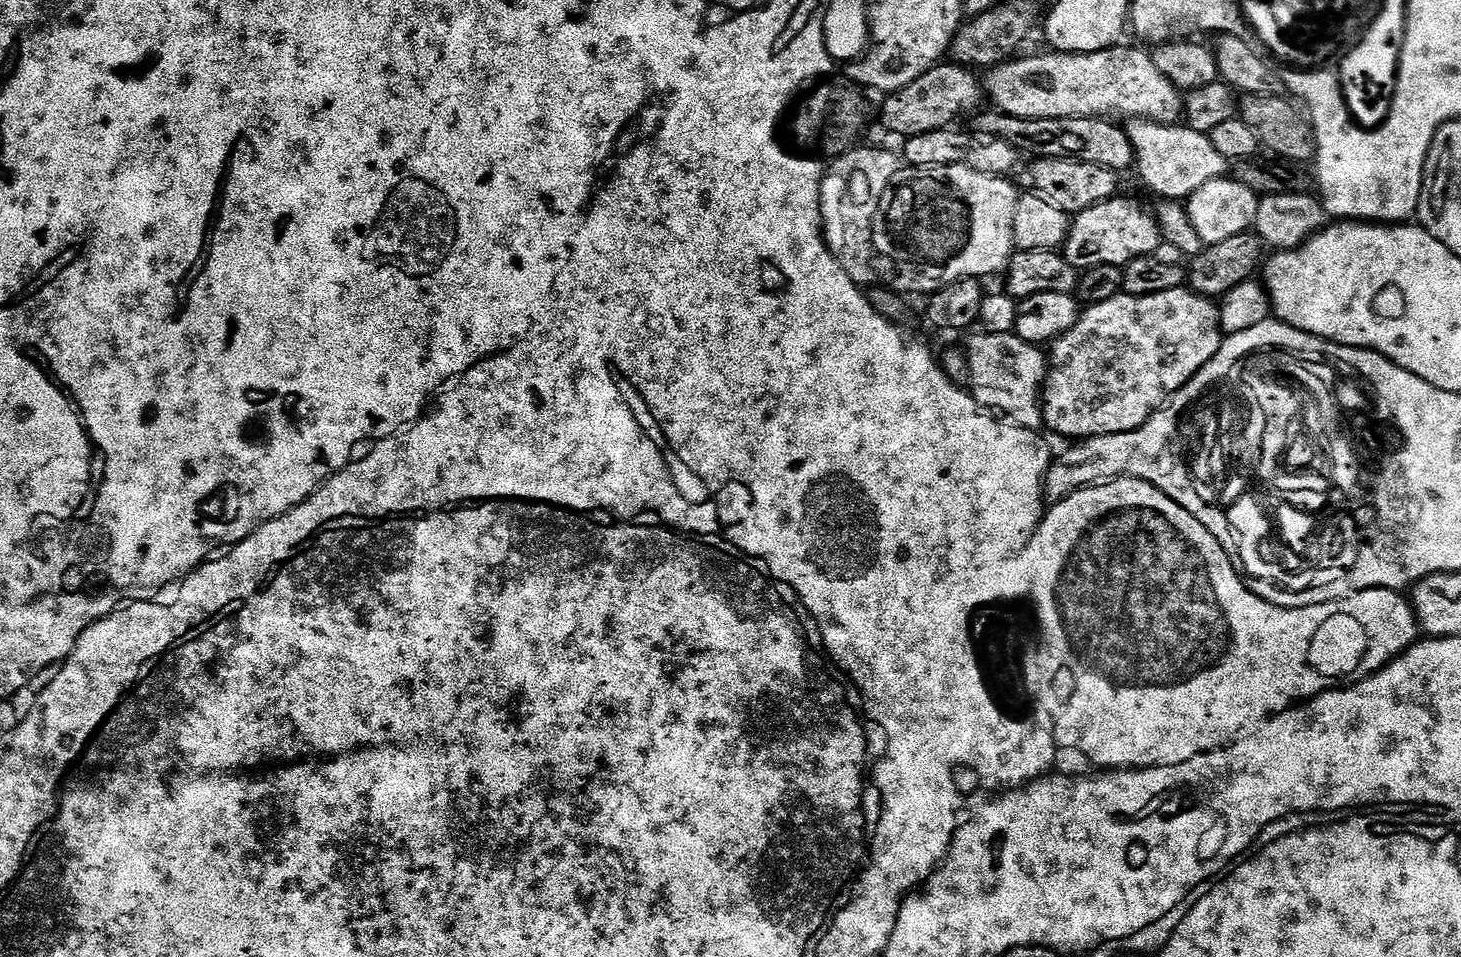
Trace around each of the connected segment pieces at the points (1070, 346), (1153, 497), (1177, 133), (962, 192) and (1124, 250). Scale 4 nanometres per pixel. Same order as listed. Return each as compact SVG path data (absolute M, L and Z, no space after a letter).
M1188 286L1166 290L1162 294L1154 294L1153 296L1119 294L1111 297L1108 301L1089 303L1081 311L1080 317L1074 322L1072 328L1066 330L1066 334L1062 334L1051 341L1048 378L1045 380L1042 389L1044 423L1049 429L1052 427L1060 436L1073 436L1071 439L1076 442L1086 440L1090 436L1122 434L1123 432L1138 430L1155 412L1165 407L1169 399L1175 396L1178 390L1182 390L1182 386L1186 386L1186 382L1190 382L1190 378L1194 378L1194 374L1198 374L1198 370L1202 370L1202 366L1206 366L1206 362L1210 362L1210 358L1214 358L1214 354L1218 354L1221 343L1222 331L1219 307L1209 297L1201 296Z
M1132 476L1080 488L1051 505L1026 548L1028 552L1024 552L1024 560L1020 560L1020 564L1032 564L1032 588L1036 588L1036 604L1040 604L1040 620L1044 620L1044 644L1040 644L1040 652L1036 652L1036 656L1028 656L1028 681L1023 687L1039 696L1045 714L1052 719L1050 728L1057 745L1061 749L1081 752L1100 770L1178 766L1182 762L1190 762L1190 758L1195 756L1226 748L1253 726L1297 702L1307 702L1314 696L1331 692L1333 688L1348 686L1375 675L1415 644L1422 632L1409 597L1394 588L1362 590L1341 600L1305 608L1285 608L1283 603L1271 604L1263 600L1258 593L1247 588L1249 585L1232 557L1226 554L1218 538L1198 522L1195 512L1187 512L1150 482L1136 480Z
M1132 118L1127 121L1126 131L1136 147L1136 164L1145 186L1164 200L1183 201L1206 186L1206 182L1221 179L1230 168L1229 161L1214 146L1211 135L1183 123L1157 124L1153 120Z
M943 164L942 166L926 166L925 168L914 168L911 166L901 167L900 173L892 179L892 185L886 190L882 202L878 206L876 221L872 223L872 246L877 253L880 252L888 260L897 260L904 264L900 268L900 273L896 276L895 287L901 293L924 292L931 294L938 291L942 286L950 282L958 282L964 276L975 276L985 278L992 276L995 272L1003 273L1011 262L1014 253L1017 251L1016 235L1014 234L1014 214L1016 213L1016 201L1018 199L1018 188L1015 183L1011 184L1011 179L1002 176L991 176L982 174L965 164Z
M1117 194L1110 200L1075 213L1068 238L1062 245L1062 255L1077 270L1087 270L1103 264L1125 265L1139 256L1153 255L1161 243L1160 228L1151 211L1147 212L1136 200Z

